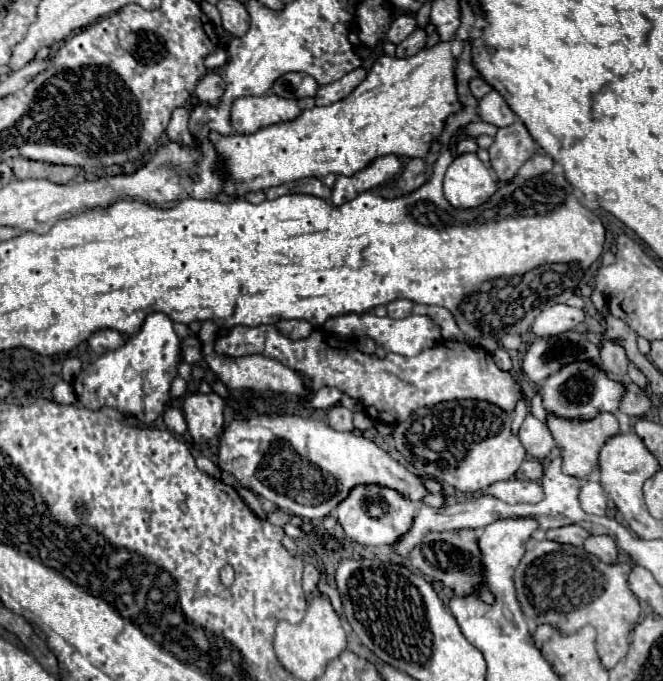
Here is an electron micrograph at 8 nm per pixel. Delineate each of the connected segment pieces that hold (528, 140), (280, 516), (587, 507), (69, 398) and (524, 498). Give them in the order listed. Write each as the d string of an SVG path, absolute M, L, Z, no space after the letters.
M515 121L509 127L497 131L493 145L489 147L491 167L497 173L499 181L511 181L519 167L537 151L533 137L521 121Z
M275 509L273 513L267 513L267 515L265 515L265 519L267 519L269 523L277 525L277 527L283 527L283 525L287 525L287 523L289 523L291 515L289 515L287 511L281 511L281 509Z
M585 481L581 485L581 493L579 493L579 501L585 513L593 513L593 515L605 515L607 511L607 499L605 499L605 491L599 483L595 481Z
M59 381L59 383L55 385L55 389L53 389L53 397L55 397L57 403L65 403L65 405L77 401L77 399L75 399L75 393L71 391L71 385L69 385L67 381Z
M507 479L493 483L487 487L489 495L495 495L497 499L515 505L515 503L539 503L543 499L541 483L537 481L519 481L519 479Z

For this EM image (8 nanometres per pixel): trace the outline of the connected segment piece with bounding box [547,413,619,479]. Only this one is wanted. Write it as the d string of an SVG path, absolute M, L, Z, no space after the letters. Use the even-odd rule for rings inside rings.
M603 413L597 415L595 419L591 419L591 423L571 423L567 419L555 419L555 415L547 417L547 427L557 443L557 447L561 449L561 457L563 457L563 473L571 475L575 479L589 479L589 475L593 473L593 469L597 467L597 457L599 457L599 449L603 447L603 443L607 439L611 439L613 435L619 433L619 423L615 419L613 413Z

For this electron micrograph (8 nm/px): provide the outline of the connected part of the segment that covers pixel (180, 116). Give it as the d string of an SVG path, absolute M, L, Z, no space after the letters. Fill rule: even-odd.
M185 107L175 109L173 111L173 117L171 117L169 125L167 125L167 131L165 131L167 139L173 141L173 143L179 143L179 145L195 147L197 143L195 143L195 137L189 133L187 123L189 123L189 111Z

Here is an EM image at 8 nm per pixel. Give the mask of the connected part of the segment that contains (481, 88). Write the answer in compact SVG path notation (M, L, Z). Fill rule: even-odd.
M477 77L477 79L471 79L469 89L471 89L471 93L473 93L473 97L475 97L475 99L481 99L481 97L483 97L483 95L487 95L493 87L491 87L491 85L487 85L481 77Z

